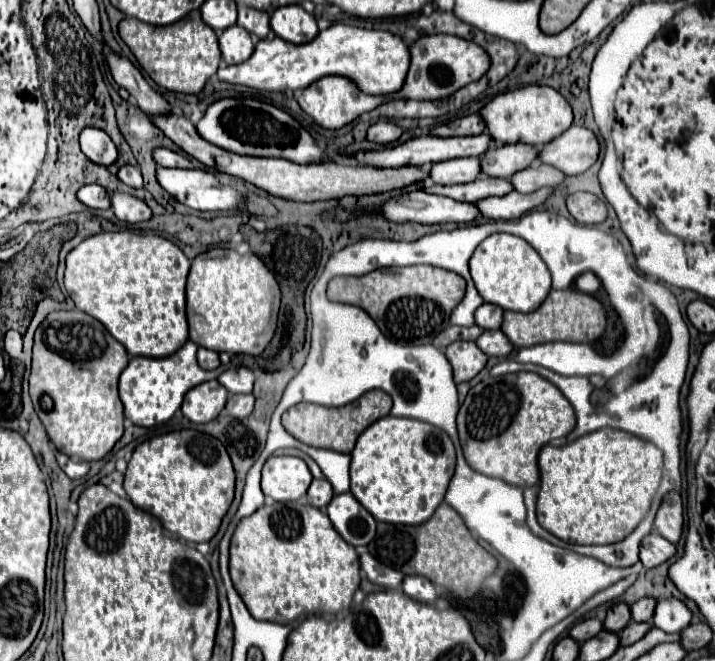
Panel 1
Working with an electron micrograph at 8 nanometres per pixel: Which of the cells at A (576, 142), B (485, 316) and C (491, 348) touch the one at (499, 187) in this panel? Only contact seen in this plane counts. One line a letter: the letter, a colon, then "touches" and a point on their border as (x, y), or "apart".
A: apart
B: apart
C: apart

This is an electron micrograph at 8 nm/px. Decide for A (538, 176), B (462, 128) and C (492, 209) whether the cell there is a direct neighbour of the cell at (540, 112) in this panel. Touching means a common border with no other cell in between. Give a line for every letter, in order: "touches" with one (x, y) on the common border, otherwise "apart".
A: apart
B: touches (484, 121)
C: apart

